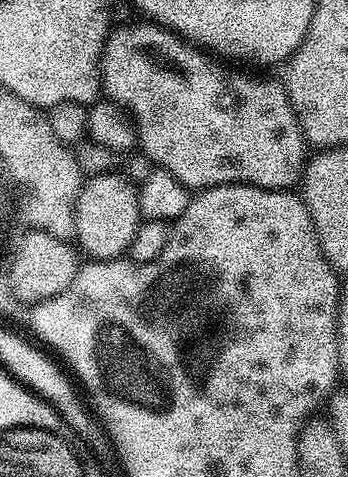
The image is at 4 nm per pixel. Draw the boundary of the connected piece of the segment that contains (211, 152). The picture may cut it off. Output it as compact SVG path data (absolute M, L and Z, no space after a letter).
M130 22L114 27L106 38L105 49L101 55L101 87L108 99L124 108L133 117L133 122L137 126L139 148L145 153L146 158L152 160L156 167L167 169L172 176L179 178L179 182L183 182L190 190L214 188L220 184L250 184L256 188L292 189L300 181L302 172L305 171L307 145L305 135L301 133L301 127L295 118L295 110L291 106L284 83L280 79L268 80L265 76L248 76L245 72L236 72L233 69L236 67L218 62L210 53L189 43L176 32L169 31L168 28L152 22L137 23Z

